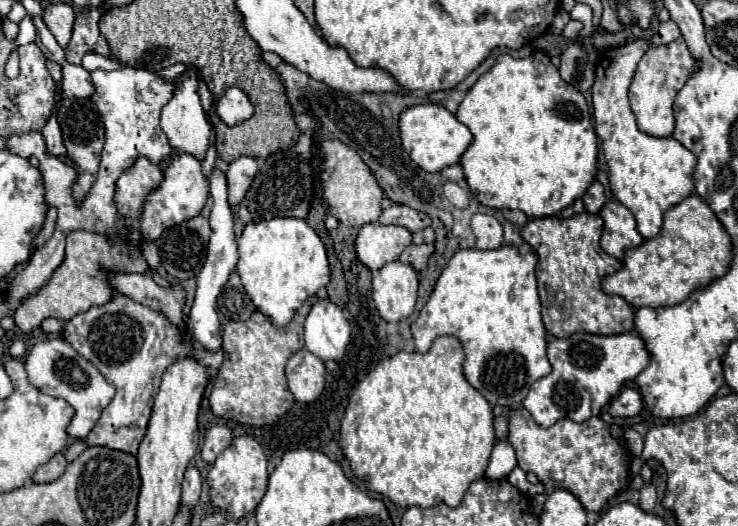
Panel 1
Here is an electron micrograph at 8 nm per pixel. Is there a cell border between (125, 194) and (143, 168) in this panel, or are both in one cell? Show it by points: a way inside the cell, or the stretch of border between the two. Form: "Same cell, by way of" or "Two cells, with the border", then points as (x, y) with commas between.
Same cell, by way of (136, 180)

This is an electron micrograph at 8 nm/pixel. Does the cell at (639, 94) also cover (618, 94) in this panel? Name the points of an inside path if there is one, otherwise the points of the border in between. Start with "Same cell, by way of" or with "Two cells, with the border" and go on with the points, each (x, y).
Two cells, with the border (649, 47), (644, 56), (642, 56), (629, 87), (628, 98), (630, 108), (634, 113), (640, 132), (658, 138), (672, 135)

